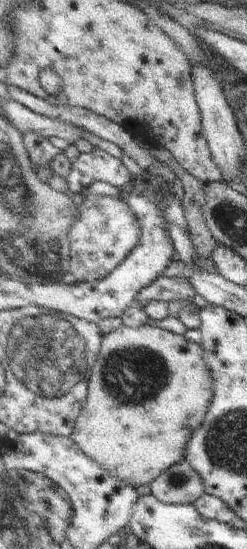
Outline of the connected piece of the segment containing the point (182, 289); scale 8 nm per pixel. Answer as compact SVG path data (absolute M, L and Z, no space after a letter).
M189 275L181 277L158 277L149 287L139 293L137 300L146 307L151 301L192 301L197 291L193 289Z

